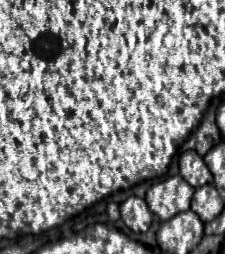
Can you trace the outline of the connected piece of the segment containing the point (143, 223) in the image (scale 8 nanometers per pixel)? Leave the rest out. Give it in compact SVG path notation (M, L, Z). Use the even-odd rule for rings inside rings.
M130 196L126 202L122 202L120 214L122 214L124 224L136 234L146 232L152 224L152 212L150 212L146 200L142 200L138 196Z

